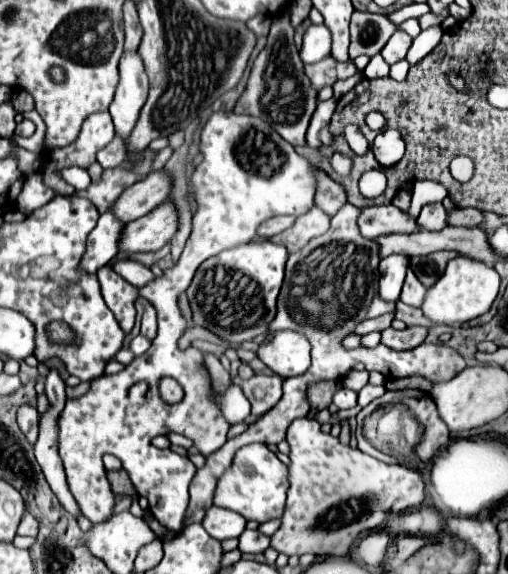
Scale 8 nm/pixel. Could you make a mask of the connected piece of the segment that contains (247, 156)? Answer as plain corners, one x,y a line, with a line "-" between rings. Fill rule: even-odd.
232,111
214,113
202,129
200,151
204,155
204,161
196,167
196,171
192,175
192,183
190,183
194,189
194,197
196,197
194,229
186,241
186,247
184,247
178,263
174,263
170,269
166,269
162,273
162,277
156,277
152,283
146,283
144,287
132,287
126,279
122,279
116,271
112,271
110,265
104,265
104,267
100,267
100,271
96,271
104,301
112,303
112,307
118,307
118,323
120,323
122,311
128,311
128,307
136,305
138,297
144,297
158,311
158,335
156,335
150,351
136,357
124,371
120,371
116,375
102,375
102,377
96,377
94,381
90,381
90,391
78,399
66,401
66,407
60,413
60,419
58,419
58,443
60,445
58,445
58,449
60,449
60,457
64,461
68,485
70,485
72,495
76,497
82,513
94,525
108,521
112,515
112,509
114,509
114,493
112,493
112,489
106,489
106,467
102,463
102,457
106,453
112,453
124,463
124,469
128,467
128,473
132,475
132,481
134,481
138,493
148,499
152,515
164,527
168,527
174,533
178,533
184,527
182,521
184,521
184,513
188,507
188,485
196,473
196,467
188,457
182,457
170,449
156,449
156,447
152,447
150,441
156,435
180,433
184,437
192,439
202,455
210,455
226,443
226,433
230,429
230,423
220,415
220,409
212,401
210,373
206,369
204,355
194,347
178,349
178,339
186,331
186,321
182,319
180,309
178,309
178,301
176,301
178,293
188,289
196,269
200,267
200,263
204,259
218,255
224,249
252,241
256,237
256,229
266,219
270,219
274,215
298,217
298,215
304,215
306,211
310,211
314,207
314,193
316,193
316,181
318,181
314,167
310,165
308,159
300,157
290,143
286,143
280,135
276,135
276,131
272,131
272,127
266,121
262,121
258,117
234,115
-
162,377
172,377
180,383
180,387
184,389
184,399
180,403
170,405
160,397
158,381
-
138,381
148,383
144,403
140,407
128,409
128,391

